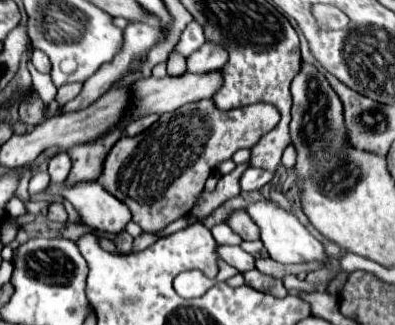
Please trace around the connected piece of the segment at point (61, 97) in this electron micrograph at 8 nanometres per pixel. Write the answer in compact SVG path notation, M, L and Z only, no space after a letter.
M72 83L72 85L64 85L58 89L56 93L56 103L58 105L66 105L70 99L74 99L82 89L82 83Z

